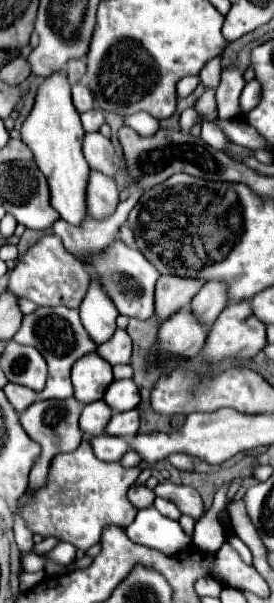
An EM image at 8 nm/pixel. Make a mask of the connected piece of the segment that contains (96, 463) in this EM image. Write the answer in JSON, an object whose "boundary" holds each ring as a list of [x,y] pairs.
{"boundary":[[[84,437],[80,447],[72,453],[60,453],[52,459],[48,479],[42,489],[32,491],[26,505],[18,507],[20,517],[32,533],[68,541],[86,551],[100,541],[106,525],[128,527],[138,509],[126,497],[126,491],[140,475],[140,467],[122,467],[120,463],[102,463],[90,449],[90,439]]]}

